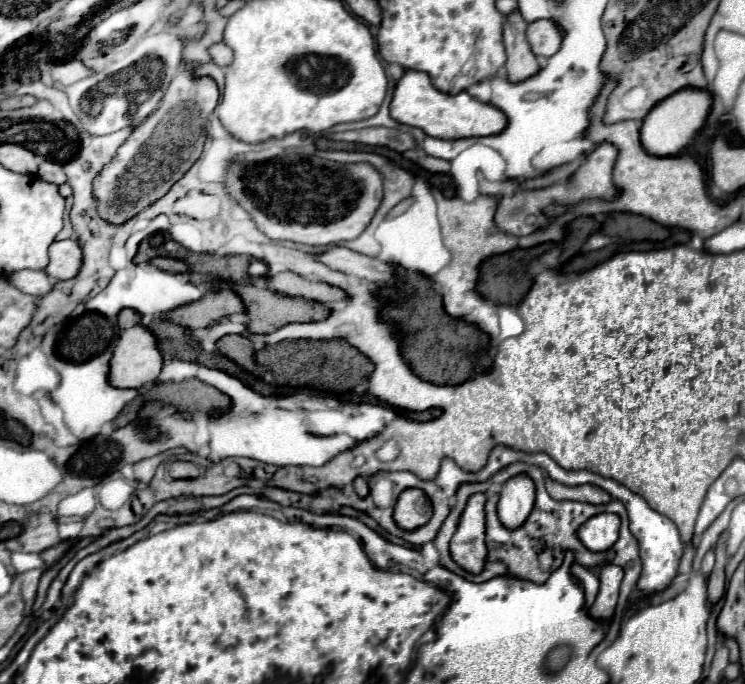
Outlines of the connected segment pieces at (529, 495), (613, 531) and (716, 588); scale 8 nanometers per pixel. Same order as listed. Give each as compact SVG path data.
M526 474L510 478L500 492L498 502L500 522L510 530L520 528L530 516L532 508L534 508L534 482Z
M604 512L584 522L578 528L578 538L590 552L604 552L618 540L618 528L620 528L618 516Z
M726 532L722 536L722 540L718 542L716 548L716 566L708 578L708 602L716 604L722 594L724 594L724 566L726 566L726 554L724 554L724 544L726 544Z

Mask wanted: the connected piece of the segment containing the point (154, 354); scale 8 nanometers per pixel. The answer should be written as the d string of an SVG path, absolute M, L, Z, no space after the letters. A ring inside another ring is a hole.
M124 308L118 314L118 330L120 330L120 340L114 348L114 356L110 360L110 384L116 388L140 388L144 384L152 384L158 380L164 358L158 348L156 336L140 324L140 314L132 308Z

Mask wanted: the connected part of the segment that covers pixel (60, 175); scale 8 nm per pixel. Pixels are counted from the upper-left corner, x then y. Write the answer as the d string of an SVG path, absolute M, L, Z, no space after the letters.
M44 160L40 164L40 170L38 170L38 176L44 180L44 182L50 182L50 184L66 184L66 174L62 170L62 166L58 162L52 162L52 160Z

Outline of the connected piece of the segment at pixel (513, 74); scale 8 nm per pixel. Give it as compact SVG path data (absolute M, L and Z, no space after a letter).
M514 12L504 22L504 46L506 46L506 78L510 82L522 82L540 72L538 58L532 54L526 42L526 22L520 12Z

